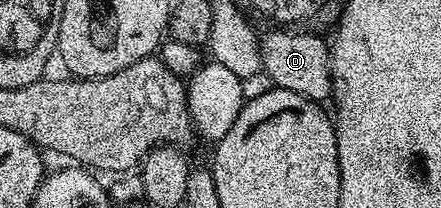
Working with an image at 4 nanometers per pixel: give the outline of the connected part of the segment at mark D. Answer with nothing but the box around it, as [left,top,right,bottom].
[262,31,332,102]

